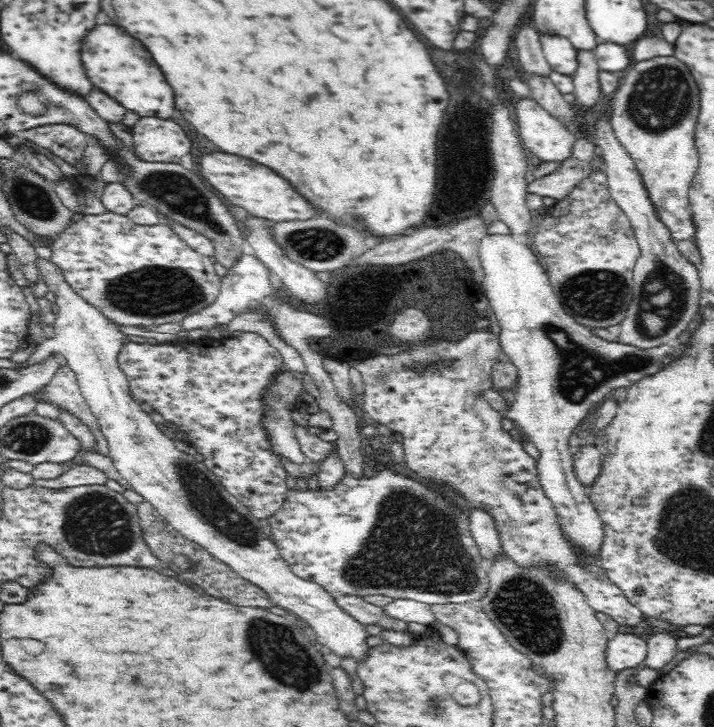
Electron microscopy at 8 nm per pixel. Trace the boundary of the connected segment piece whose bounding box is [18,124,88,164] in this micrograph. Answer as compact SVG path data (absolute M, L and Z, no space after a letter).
M70 124L39 126L21 131L18 136L48 148L56 156L72 164L80 162L88 142L88 135Z

